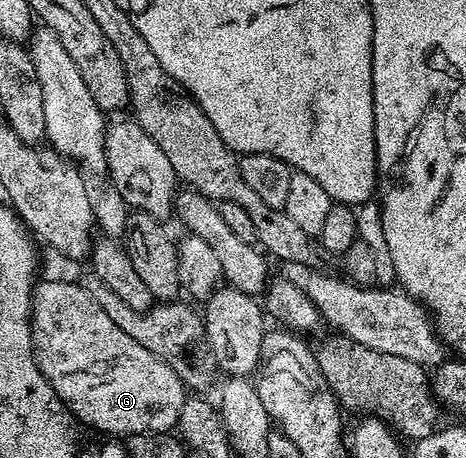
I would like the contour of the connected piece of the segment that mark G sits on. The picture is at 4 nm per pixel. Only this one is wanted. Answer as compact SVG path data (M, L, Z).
M40 281L36 285L35 293L31 295L31 342L35 346L37 364L45 376L45 380L49 380L53 392L57 392L60 400L69 407L71 415L92 431L103 436L130 436L133 434L166 434L178 427L181 408L185 401L183 382L159 356L153 355L153 352L142 347L133 337L126 335L121 328L118 328L117 324L113 324L113 320L109 320L106 312L98 306L97 300L93 300L93 296L89 296L89 292L85 292L79 282Z

